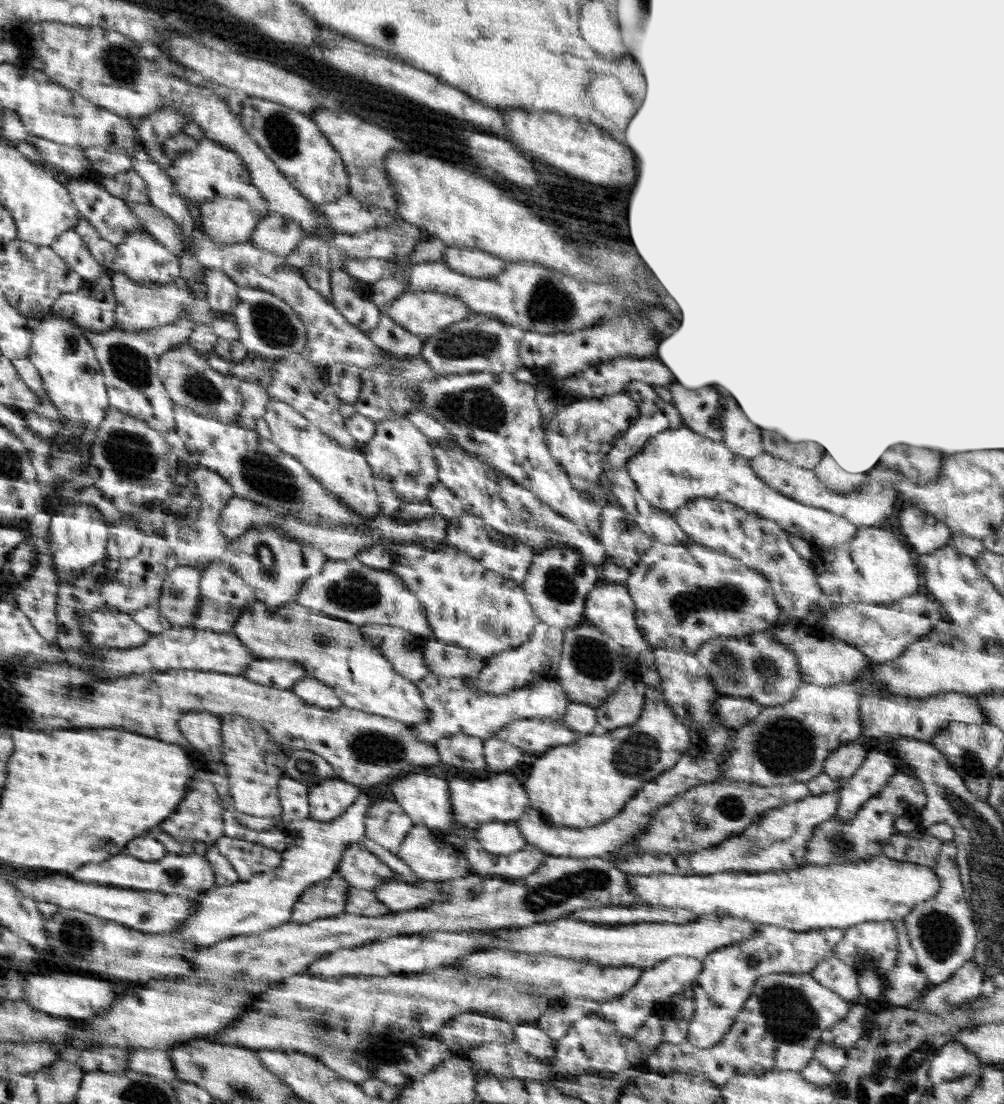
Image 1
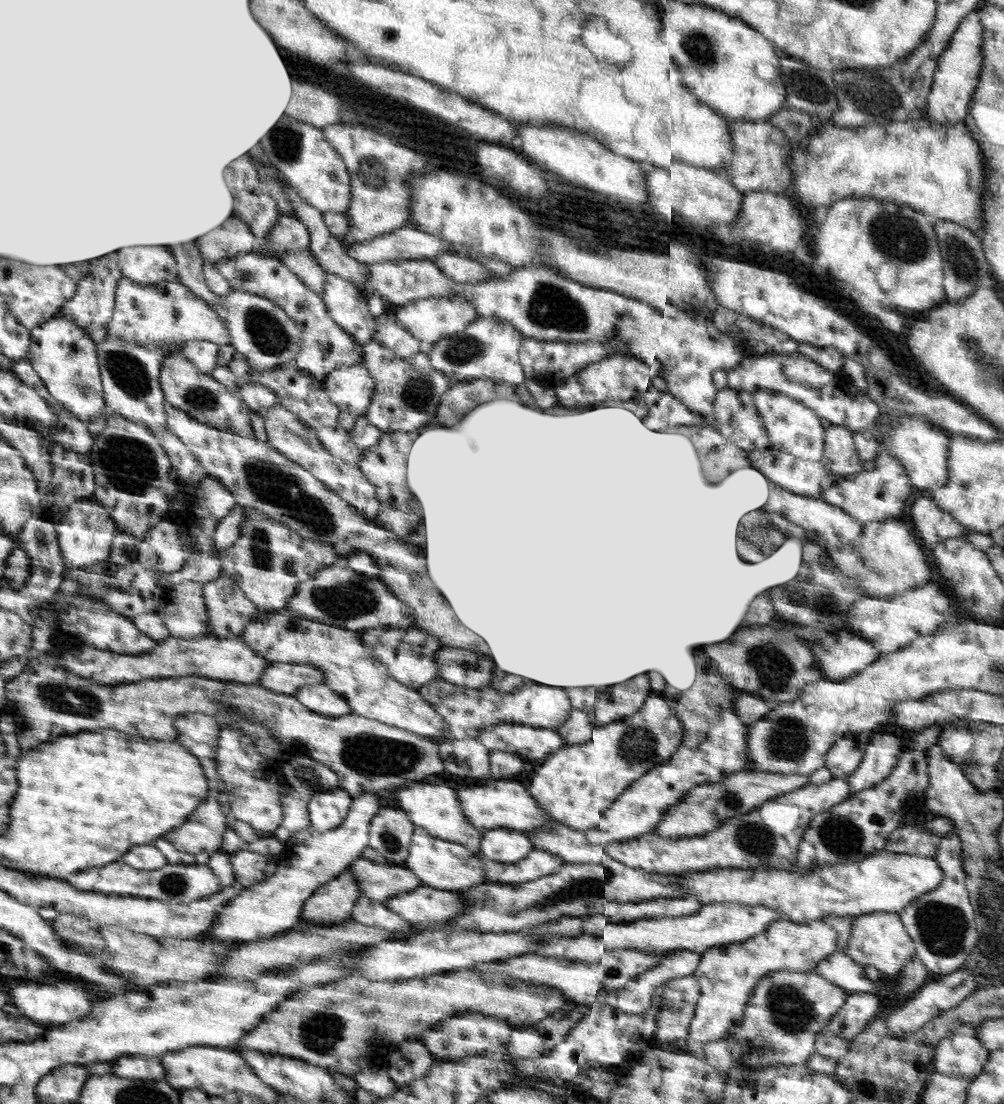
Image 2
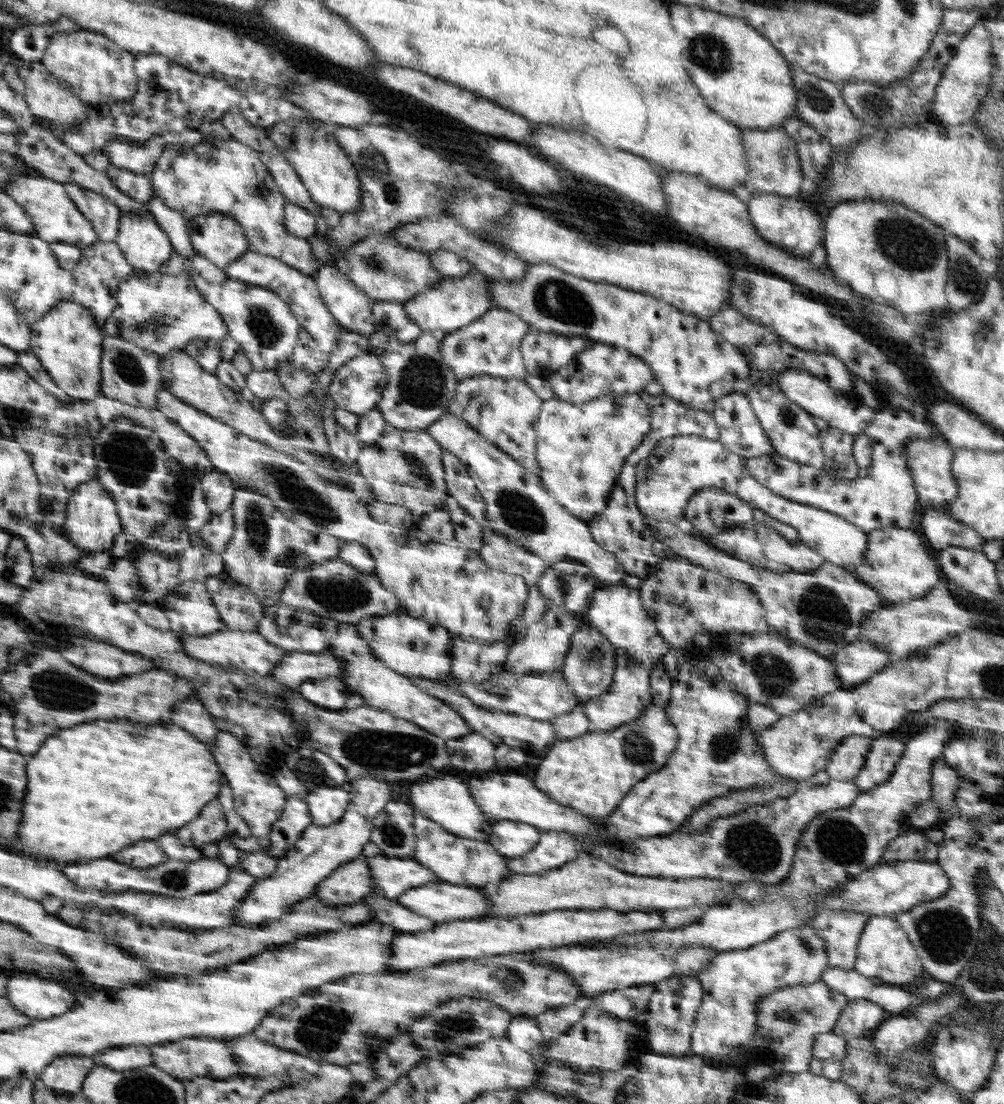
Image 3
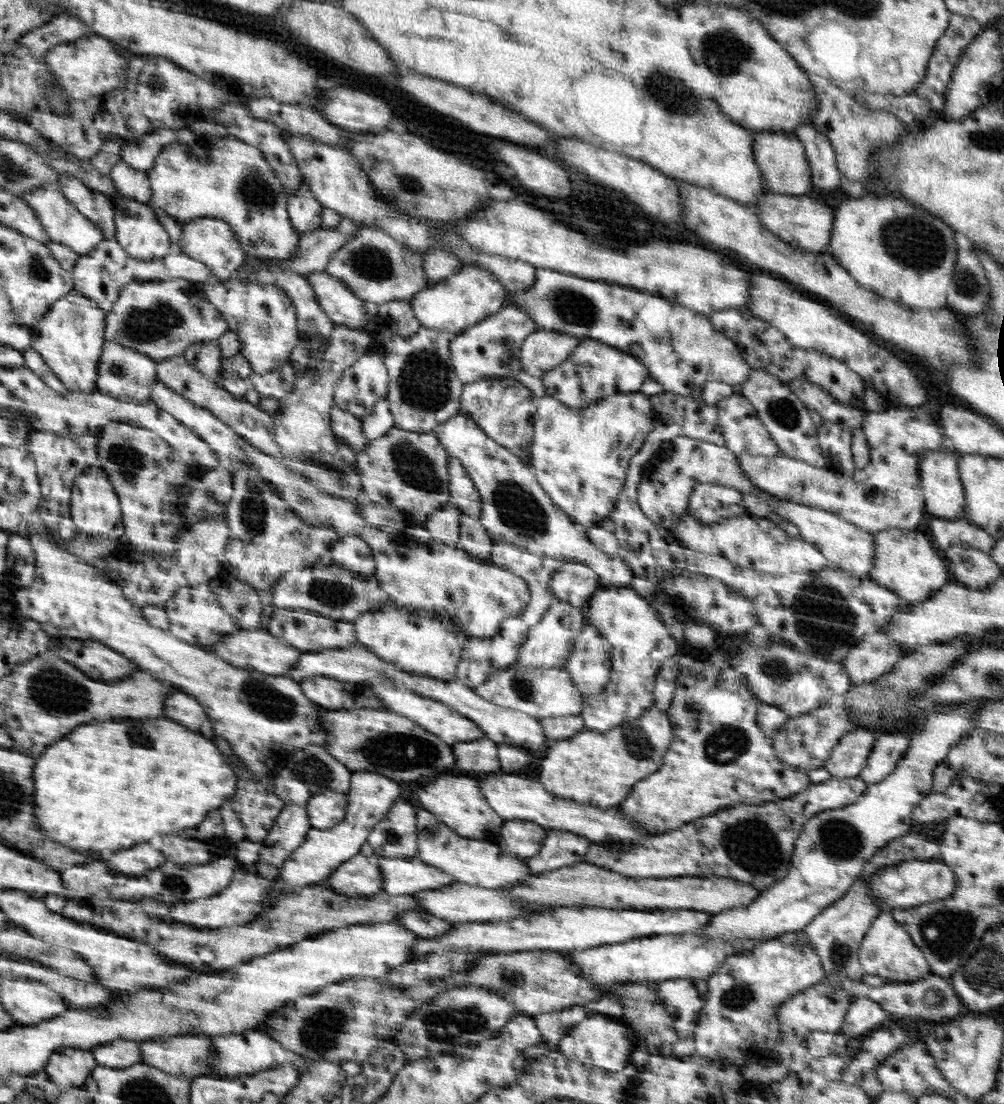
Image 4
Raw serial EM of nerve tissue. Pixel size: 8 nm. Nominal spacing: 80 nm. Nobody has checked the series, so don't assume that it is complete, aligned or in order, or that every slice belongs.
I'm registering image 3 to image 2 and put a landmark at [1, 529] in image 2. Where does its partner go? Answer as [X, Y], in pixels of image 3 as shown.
[2, 522]

